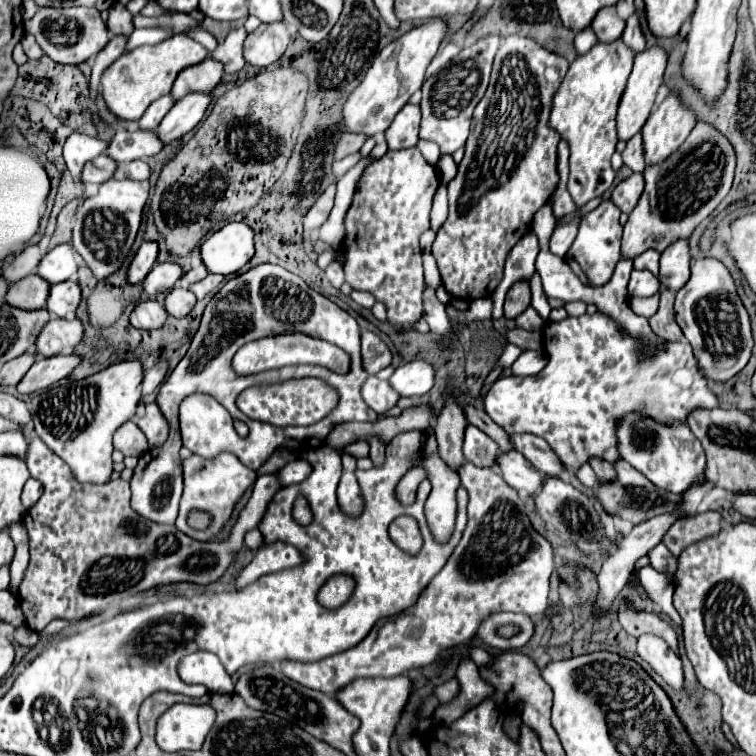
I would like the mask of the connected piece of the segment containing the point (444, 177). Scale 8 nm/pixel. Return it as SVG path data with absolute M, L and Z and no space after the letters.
M451 156L447 158L439 158L439 164L437 164L437 172L439 172L439 178L443 184L449 184L455 176L457 176L457 164L453 162Z

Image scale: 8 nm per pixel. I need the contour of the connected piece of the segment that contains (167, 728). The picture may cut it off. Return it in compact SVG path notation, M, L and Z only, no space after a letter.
M175 704L157 722L157 744L165 752L199 750L213 722L215 712L211 706Z

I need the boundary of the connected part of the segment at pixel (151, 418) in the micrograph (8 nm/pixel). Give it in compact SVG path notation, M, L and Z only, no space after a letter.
M155 402L147 404L145 410L147 410L147 412L145 412L143 418L137 420L137 426L139 426L141 432L147 436L151 448L161 446L161 444L167 440L167 434L169 434L167 420L163 418L163 414L161 414L161 410L157 408Z

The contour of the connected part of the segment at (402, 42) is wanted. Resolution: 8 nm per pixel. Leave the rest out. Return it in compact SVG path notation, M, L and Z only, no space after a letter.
M435 18L435 20L429 20L429 22L409 30L407 34L399 36L391 44L387 44L379 52L379 56L373 60L373 64L367 70L361 84L349 94L349 98L343 106L343 116L341 116L343 128L347 132L365 134L369 138L379 132L385 132L391 126L397 112L409 102L411 94L421 88L425 70L427 70L431 58L435 56L443 36L445 36L445 22Z

